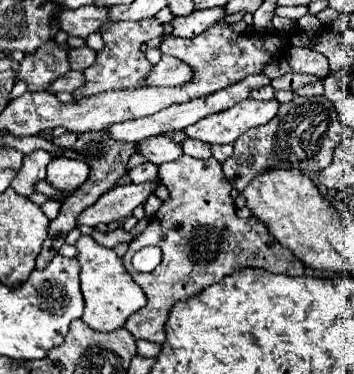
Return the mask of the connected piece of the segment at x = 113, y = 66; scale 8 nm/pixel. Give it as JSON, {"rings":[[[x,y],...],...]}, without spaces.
{"rings":[[[154,17],[140,21],[120,21],[116,24],[104,24],[100,34],[104,40],[104,48],[96,54],[96,62],[84,70],[84,86],[72,92],[74,100],[82,100],[86,96],[102,94],[116,88],[142,88],[146,86],[146,76],[152,72],[152,64],[146,60],[141,46],[149,40],[164,33],[162,24]]]}

